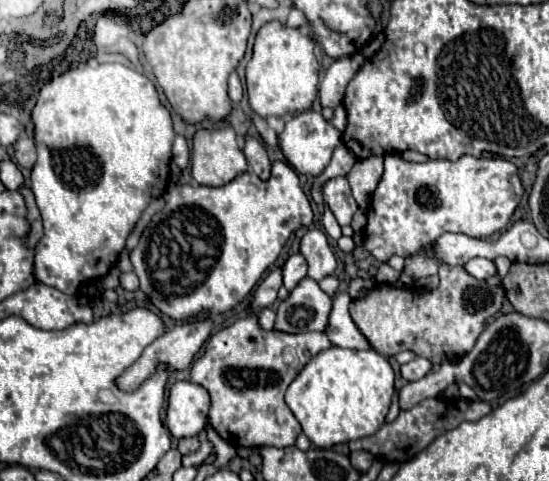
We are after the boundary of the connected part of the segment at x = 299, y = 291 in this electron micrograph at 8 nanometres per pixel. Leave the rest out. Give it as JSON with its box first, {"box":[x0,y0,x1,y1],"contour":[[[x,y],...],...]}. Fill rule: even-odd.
{"box":[275,277,331,333],"contour":[[[303,277],[297,287],[281,301],[275,329],[285,333],[323,331],[331,311],[331,297],[311,277]]]}

